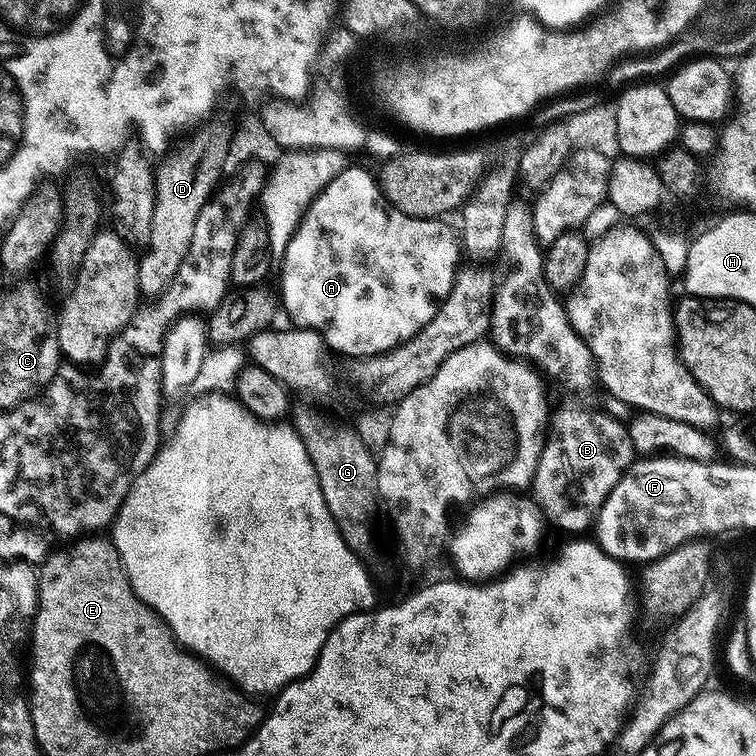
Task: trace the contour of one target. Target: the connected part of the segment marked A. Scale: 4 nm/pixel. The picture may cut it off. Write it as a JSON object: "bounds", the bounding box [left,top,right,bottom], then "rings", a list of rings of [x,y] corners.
{"bounds":[278,166,462,358],"rings":[[[349,166],[324,187],[316,200],[307,210],[306,215],[300,220],[300,225],[296,227],[296,233],[290,238],[290,246],[286,246],[280,268],[280,288],[278,287],[278,296],[282,301],[282,308],[288,311],[288,316],[293,325],[297,328],[309,328],[312,332],[320,335],[321,341],[328,344],[336,352],[341,352],[344,358],[363,358],[366,356],[380,356],[384,352],[389,352],[392,348],[397,348],[399,344],[405,344],[414,334],[418,334],[434,318],[434,314],[440,309],[440,303],[450,294],[452,283],[456,277],[462,261],[462,244],[458,239],[457,233],[452,233],[452,228],[443,219],[423,220],[402,214],[396,208],[389,204],[383,192],[380,191],[380,185],[377,177],[372,176],[364,168]]]}

